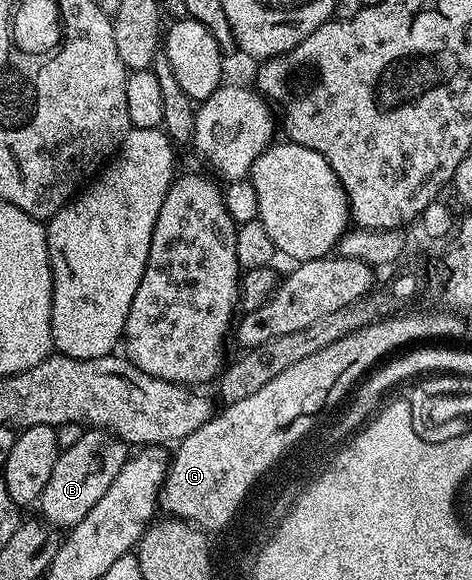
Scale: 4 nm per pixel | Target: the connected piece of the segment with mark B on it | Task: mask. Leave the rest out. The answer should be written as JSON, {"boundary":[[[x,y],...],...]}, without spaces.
{"boundary":[[[105,429],[83,430],[80,441],[59,450],[56,465],[52,465],[52,477],[48,477],[40,500],[41,518],[55,529],[69,529],[84,521],[88,509],[108,493],[108,485],[116,481],[116,473],[120,473],[127,458],[128,444],[120,436]]]}

